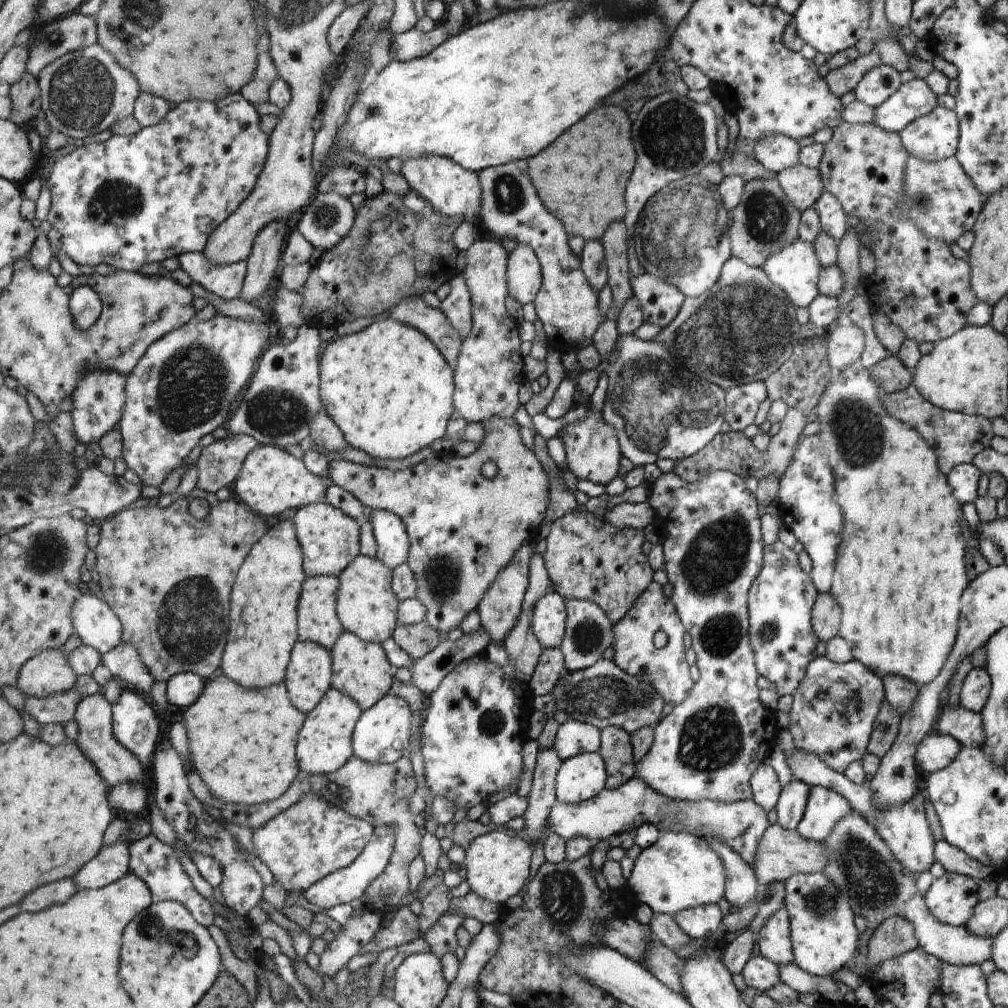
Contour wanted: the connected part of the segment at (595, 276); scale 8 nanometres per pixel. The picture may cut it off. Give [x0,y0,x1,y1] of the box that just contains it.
[582,239,608,292]

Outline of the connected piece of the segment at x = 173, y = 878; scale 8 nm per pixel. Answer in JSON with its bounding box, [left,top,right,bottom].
[130,834,214,927]

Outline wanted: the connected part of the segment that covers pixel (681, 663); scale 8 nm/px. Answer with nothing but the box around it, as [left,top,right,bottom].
[613,582,694,706]

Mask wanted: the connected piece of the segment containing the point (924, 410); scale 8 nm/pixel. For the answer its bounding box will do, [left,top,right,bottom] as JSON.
[879,386,994,474]

